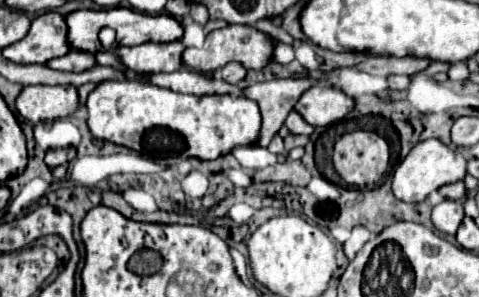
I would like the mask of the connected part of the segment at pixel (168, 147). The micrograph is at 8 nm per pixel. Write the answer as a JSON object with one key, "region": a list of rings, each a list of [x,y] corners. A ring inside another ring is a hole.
{"region":[[[108,80],[100,82],[88,96],[86,108],[88,128],[96,138],[126,146],[152,160],[172,156],[216,160],[238,146],[254,146],[260,140],[260,108],[246,96],[194,96],[158,88],[150,82]]]}

